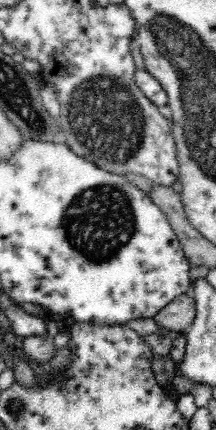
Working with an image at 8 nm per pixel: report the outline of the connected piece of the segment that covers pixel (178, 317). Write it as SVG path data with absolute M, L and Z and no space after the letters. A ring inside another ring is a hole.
M191 293L180 295L171 305L155 316L155 321L166 330L184 332L197 319L197 306Z

